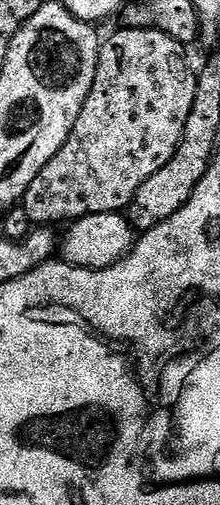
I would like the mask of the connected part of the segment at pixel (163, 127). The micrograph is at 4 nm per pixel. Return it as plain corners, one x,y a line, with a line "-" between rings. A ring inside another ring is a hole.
120,28
117,34
101,41
94,88
90,88
90,96
66,144
62,144
54,160
38,172
24,197
22,205
33,224
55,227
63,218
75,220
102,212
127,211
136,199
138,188
142,188
158,168
170,164
178,152
196,91
197,71
188,67
188,58
184,54
187,54
186,47
161,30

